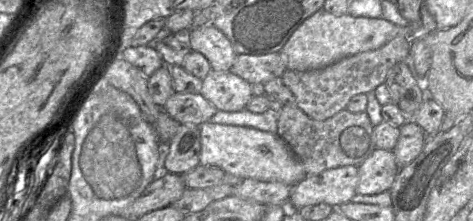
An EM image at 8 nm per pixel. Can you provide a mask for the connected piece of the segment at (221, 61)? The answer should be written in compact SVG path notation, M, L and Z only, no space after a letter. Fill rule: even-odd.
M212 24L189 31L188 42L192 51L201 53L210 63L213 71L230 71L237 54L223 32Z

